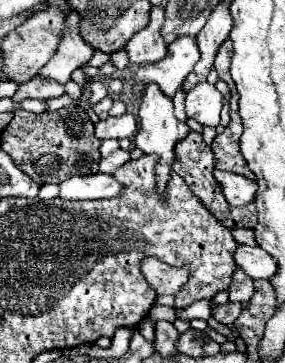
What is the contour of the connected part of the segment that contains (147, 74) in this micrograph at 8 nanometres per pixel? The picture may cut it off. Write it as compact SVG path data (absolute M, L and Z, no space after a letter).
M179 36L173 44L169 44L167 56L161 62L141 66L133 74L135 94L139 96L147 84L155 82L159 84L163 94L173 98L173 94L183 84L185 76L191 72L197 60L199 60L199 48L195 44L195 36Z

